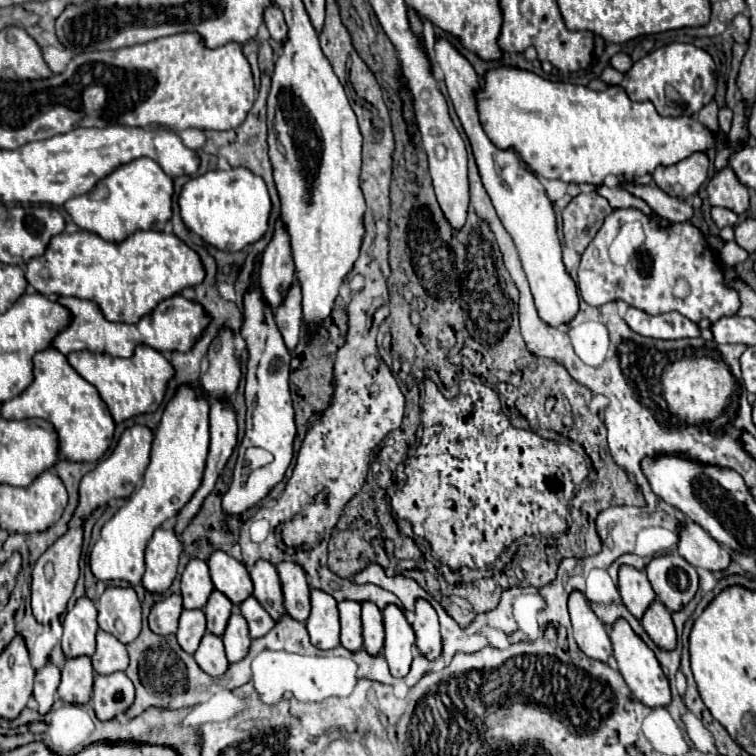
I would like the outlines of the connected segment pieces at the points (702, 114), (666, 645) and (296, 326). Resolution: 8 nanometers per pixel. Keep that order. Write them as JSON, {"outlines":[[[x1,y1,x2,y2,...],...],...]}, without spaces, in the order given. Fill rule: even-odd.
{"outlines":[[[711,101,711,103,707,103,707,105,697,113,697,119,699,119,703,125,707,125,711,131,719,131,719,125,717,125,717,111,719,111,717,103]],[[655,601,645,611,641,623,657,647,661,647,665,651,673,651,677,647,677,633,675,633,671,613,669,613,669,609,665,609,665,605,661,605,661,601]],[[297,283,289,287,285,293,283,303,275,311,275,321,277,327,285,339,285,345,289,351,293,351,299,343,301,337,301,327,303,327,303,311,301,311,301,289]]]}

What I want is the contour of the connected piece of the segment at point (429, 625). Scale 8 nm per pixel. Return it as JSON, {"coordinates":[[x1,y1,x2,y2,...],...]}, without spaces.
{"coordinates":[[419,599,415,605,415,637,417,637,417,647,423,653,423,657,427,657,429,661,435,661,437,657,441,657,443,653,443,645,441,645,441,633,439,633,439,619,435,609]]}

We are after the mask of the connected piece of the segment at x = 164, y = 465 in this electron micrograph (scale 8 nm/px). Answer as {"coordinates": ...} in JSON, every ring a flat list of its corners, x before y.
{"coordinates":[[191,383,181,385,169,399,161,423,155,431,151,447,151,463,145,471,141,487,131,499,101,527,101,535,91,549,89,565,101,581,127,581,139,585,145,563,145,545,153,531,163,521,177,515,177,511,193,497,199,489,205,469,205,457,209,449,209,397,207,393]]}

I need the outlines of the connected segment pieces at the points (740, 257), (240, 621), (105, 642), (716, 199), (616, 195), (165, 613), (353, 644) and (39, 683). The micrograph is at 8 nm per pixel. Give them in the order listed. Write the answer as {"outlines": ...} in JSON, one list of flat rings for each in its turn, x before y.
{"outlines":[[[734,240,726,242,720,252,722,262,729,265,729,267,735,267,735,265,742,263,748,256,748,252,739,247]],[[233,613,225,635,223,635,223,643,225,643,225,653,227,659,231,663,237,663,241,659,245,659,245,655,249,653,249,645,251,645,251,637,249,637,249,629,247,629,247,621,241,617,241,613]],[[97,633,97,651,91,657,93,669,97,675,109,675,115,671,125,671,129,665,127,649,121,641,117,641,111,633]],[[729,167,711,177,707,191,711,205,725,207,737,215,749,209,749,189,737,181,735,173]],[[599,185,595,191,597,191,601,197,605,197,613,209,621,209,621,207,635,207,635,209,643,211,643,213,645,213,645,215,649,215,649,217,657,217,657,215,653,213,653,209,651,209,643,199,639,199,639,197,631,195,629,191,621,189,621,187,611,189,611,187,607,187,607,185]],[[169,595,163,601,157,601,149,615,149,627,157,635,173,635,177,633,177,621,183,611,181,595]],[[355,601,339,603,341,617,341,645,349,651,363,649,363,629,361,629,361,605]],[[47,663,41,671,37,671,33,697,39,705,37,707,39,715,45,715,45,713,51,711,51,707,55,703,55,693,57,693,57,687,59,687,59,677,61,677,61,671,53,663]]]}

